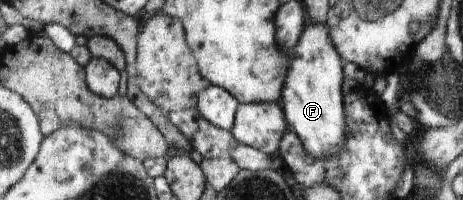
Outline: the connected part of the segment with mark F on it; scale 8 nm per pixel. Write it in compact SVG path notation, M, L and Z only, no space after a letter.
M308 19L296 46L289 50L287 71L280 93L280 105L290 130L299 136L304 148L317 159L335 155L345 143L345 112L343 105L343 65L330 40L326 24Z

